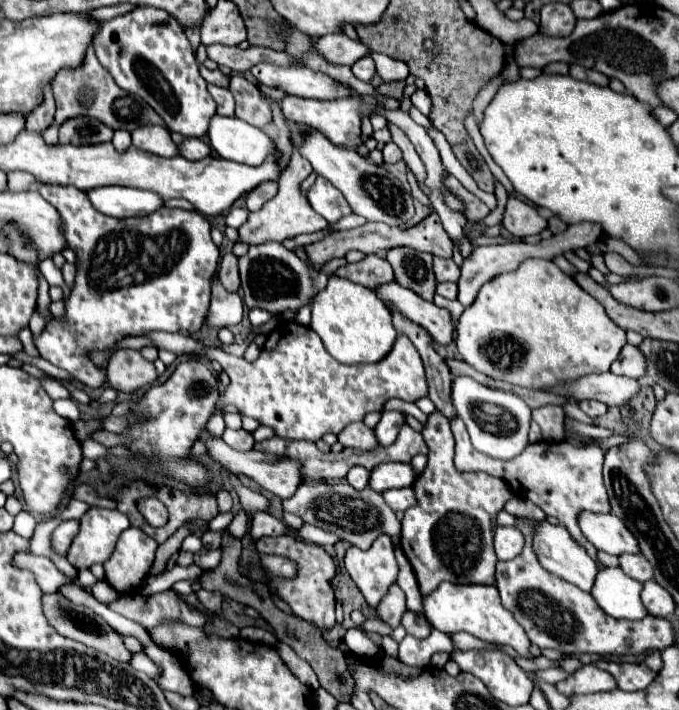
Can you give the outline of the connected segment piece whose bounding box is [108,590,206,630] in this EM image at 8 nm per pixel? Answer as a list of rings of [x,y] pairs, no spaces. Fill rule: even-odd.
[[[174,590],[154,594],[148,600],[144,600],[140,594],[124,596],[124,598],[118,596],[114,602],[108,604],[108,608],[130,620],[136,620],[146,630],[160,626],[163,622],[180,621],[186,626],[206,624],[206,616],[196,608],[192,608],[190,604],[186,604],[184,600],[180,600]]]

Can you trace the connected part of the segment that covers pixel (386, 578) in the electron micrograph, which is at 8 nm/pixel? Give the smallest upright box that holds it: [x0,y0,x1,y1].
[344,534,398,608]

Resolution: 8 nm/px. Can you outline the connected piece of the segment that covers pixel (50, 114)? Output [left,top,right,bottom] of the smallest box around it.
[26,90,54,132]

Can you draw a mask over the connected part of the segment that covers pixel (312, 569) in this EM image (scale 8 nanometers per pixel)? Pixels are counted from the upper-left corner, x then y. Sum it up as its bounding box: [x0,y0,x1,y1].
[256,536,336,632]

